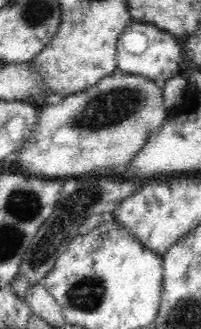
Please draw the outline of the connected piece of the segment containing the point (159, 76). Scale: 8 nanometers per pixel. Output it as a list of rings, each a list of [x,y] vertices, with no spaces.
[[[132,20],[131,23],[125,27],[125,32],[143,32],[149,40],[149,46],[143,54],[131,54],[123,48],[123,42],[117,44],[117,64],[118,68],[123,72],[131,73],[134,75],[141,75],[145,78],[151,79],[157,83],[157,86],[163,88],[169,78],[181,75],[181,70],[185,68],[185,61],[183,61],[183,40],[169,34],[167,31],[162,31],[160,28],[155,27],[149,23],[141,23]]]

